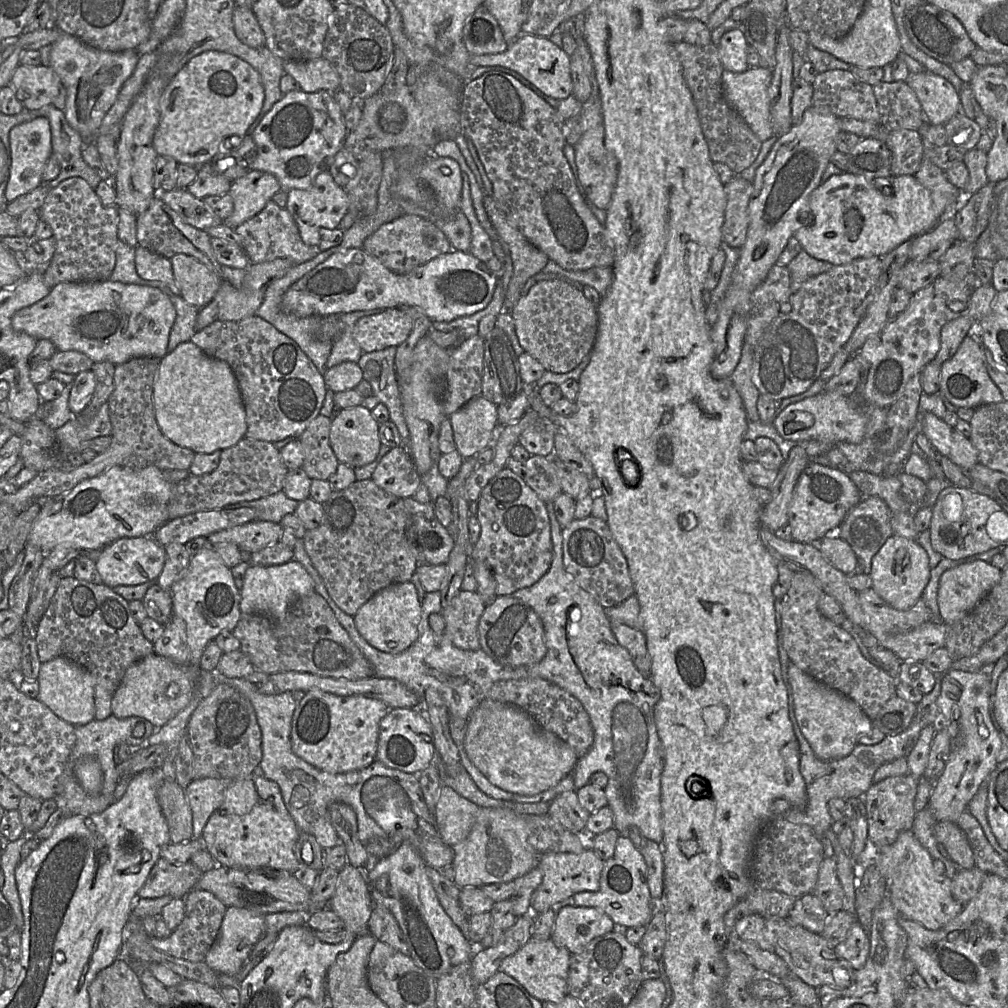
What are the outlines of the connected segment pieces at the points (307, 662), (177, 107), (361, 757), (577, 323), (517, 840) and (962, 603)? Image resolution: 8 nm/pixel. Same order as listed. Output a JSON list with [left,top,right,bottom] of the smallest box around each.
[[232,591,375,680],[153,51,264,167],[292,690,389,773],[511,279,597,373],[453,807,539,887],[937,560,1001,625]]

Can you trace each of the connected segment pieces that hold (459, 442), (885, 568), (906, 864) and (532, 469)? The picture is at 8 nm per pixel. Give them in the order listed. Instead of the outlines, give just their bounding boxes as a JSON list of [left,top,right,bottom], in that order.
[[449,395,498,459],[872,535,930,611],[874,830,965,930],[506,455,562,503]]

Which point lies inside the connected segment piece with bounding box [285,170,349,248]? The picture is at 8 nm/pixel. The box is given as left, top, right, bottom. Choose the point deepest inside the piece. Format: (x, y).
(319, 208)

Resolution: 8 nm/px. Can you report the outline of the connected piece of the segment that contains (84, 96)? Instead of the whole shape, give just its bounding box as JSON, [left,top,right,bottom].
[50,33,140,144]

